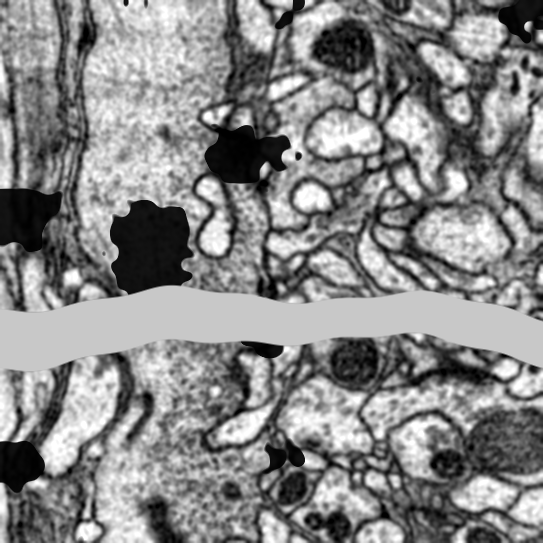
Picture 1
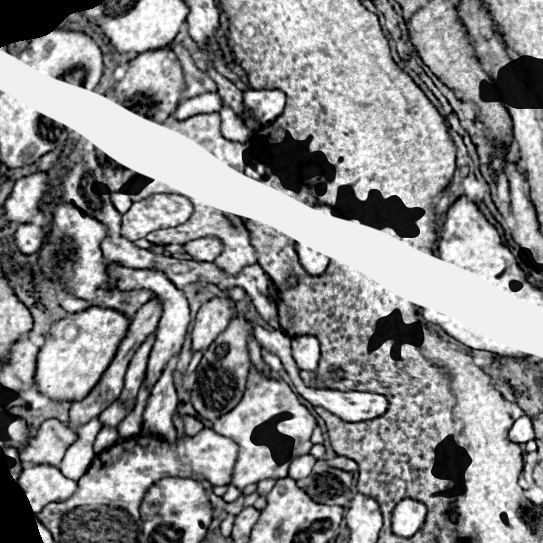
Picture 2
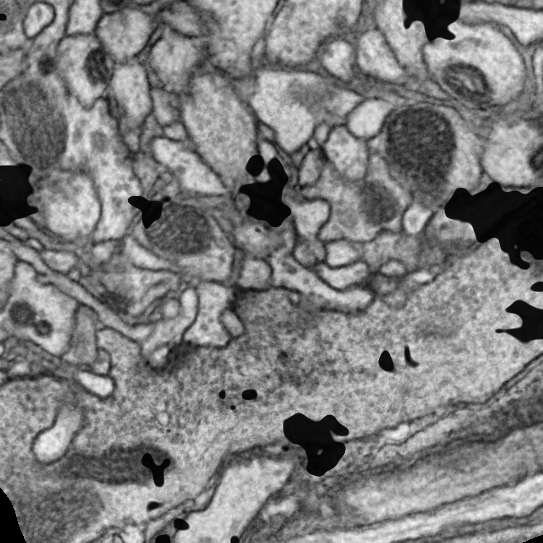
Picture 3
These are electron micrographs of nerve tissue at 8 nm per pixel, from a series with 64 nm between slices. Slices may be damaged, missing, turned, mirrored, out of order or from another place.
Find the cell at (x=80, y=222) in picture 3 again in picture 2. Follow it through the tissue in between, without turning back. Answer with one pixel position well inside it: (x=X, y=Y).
(x=176, y=515)

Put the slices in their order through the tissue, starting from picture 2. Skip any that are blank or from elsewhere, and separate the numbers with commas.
2, 1, 3

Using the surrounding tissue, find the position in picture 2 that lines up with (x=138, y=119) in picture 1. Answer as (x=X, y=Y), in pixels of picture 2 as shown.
(x=342, y=80)

